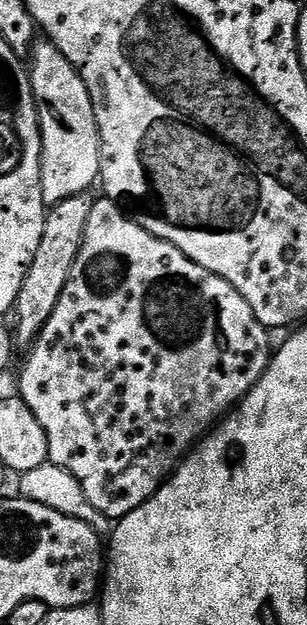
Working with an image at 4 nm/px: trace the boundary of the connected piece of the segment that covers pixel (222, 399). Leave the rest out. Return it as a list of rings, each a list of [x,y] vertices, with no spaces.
[[[100,198],[93,203],[90,218],[86,218],[84,241],[78,250],[78,258],[74,258],[70,278],[62,290],[62,298],[58,298],[58,306],[54,306],[50,322],[46,322],[39,338],[31,345],[29,352],[32,353],[29,354],[28,361],[20,372],[18,396],[26,402],[26,406],[30,406],[34,418],[42,422],[42,430],[46,430],[49,461],[78,477],[87,500],[91,502],[96,512],[101,517],[106,516],[115,522],[149,500],[172,475],[180,461],[189,455],[193,445],[225,413],[235,409],[244,395],[260,381],[262,374],[268,368],[268,361],[274,355],[273,345],[268,345],[268,336],[270,336],[269,329],[264,328],[262,322],[258,322],[258,318],[254,318],[254,310],[250,310],[246,298],[242,298],[242,294],[238,294],[238,290],[234,290],[230,282],[198,266],[193,260],[186,258],[182,250],[135,224],[113,200]]]

